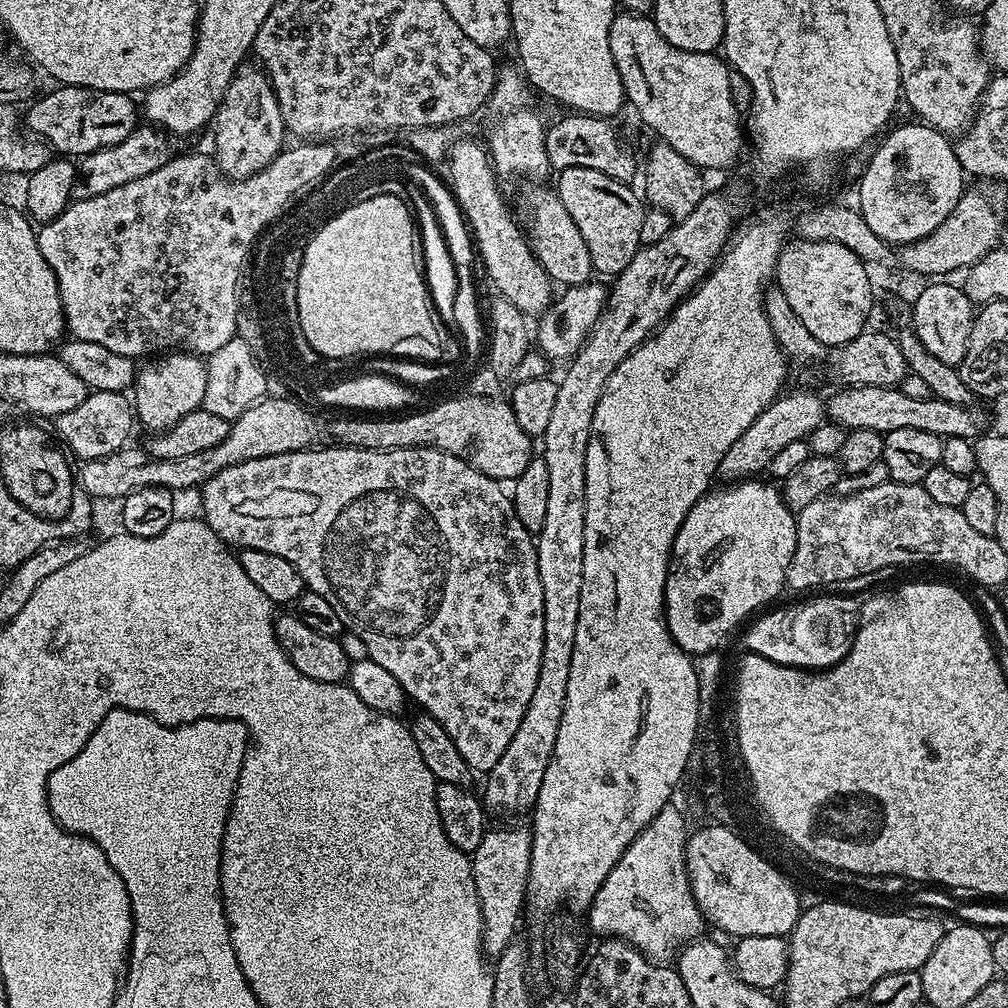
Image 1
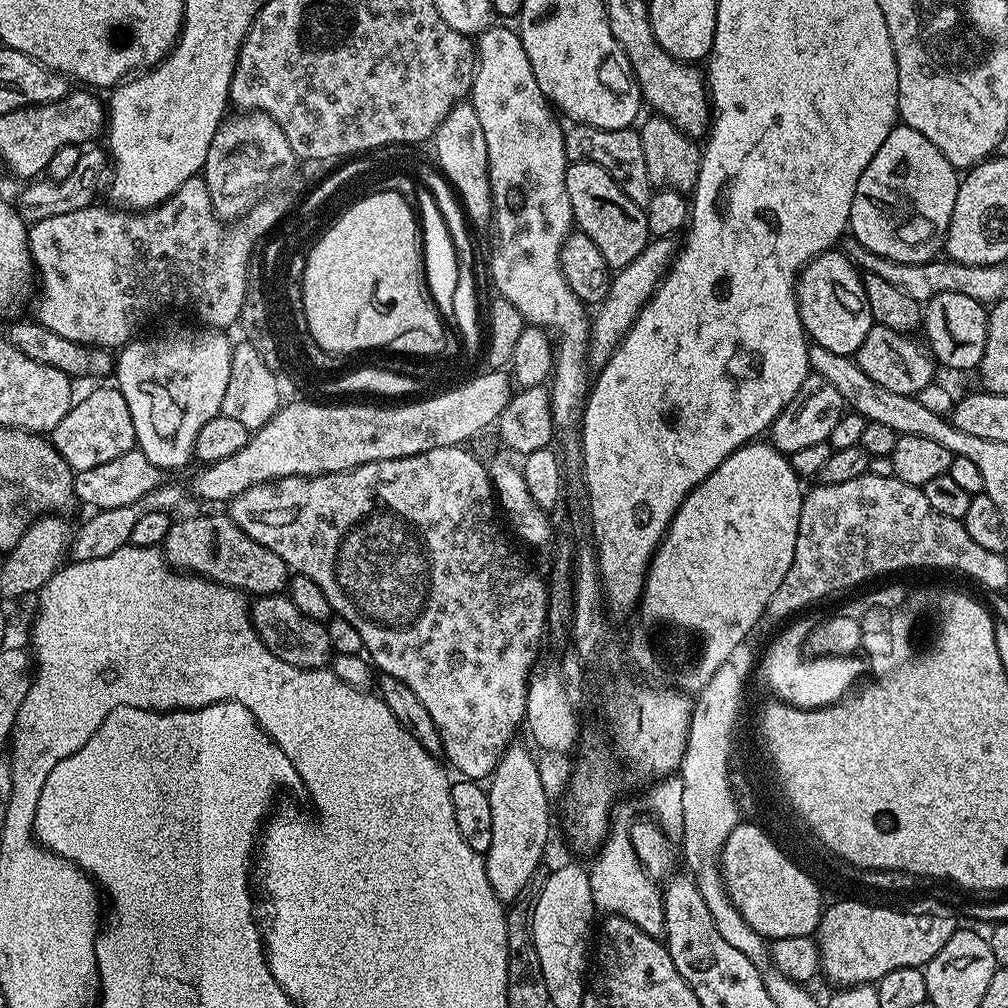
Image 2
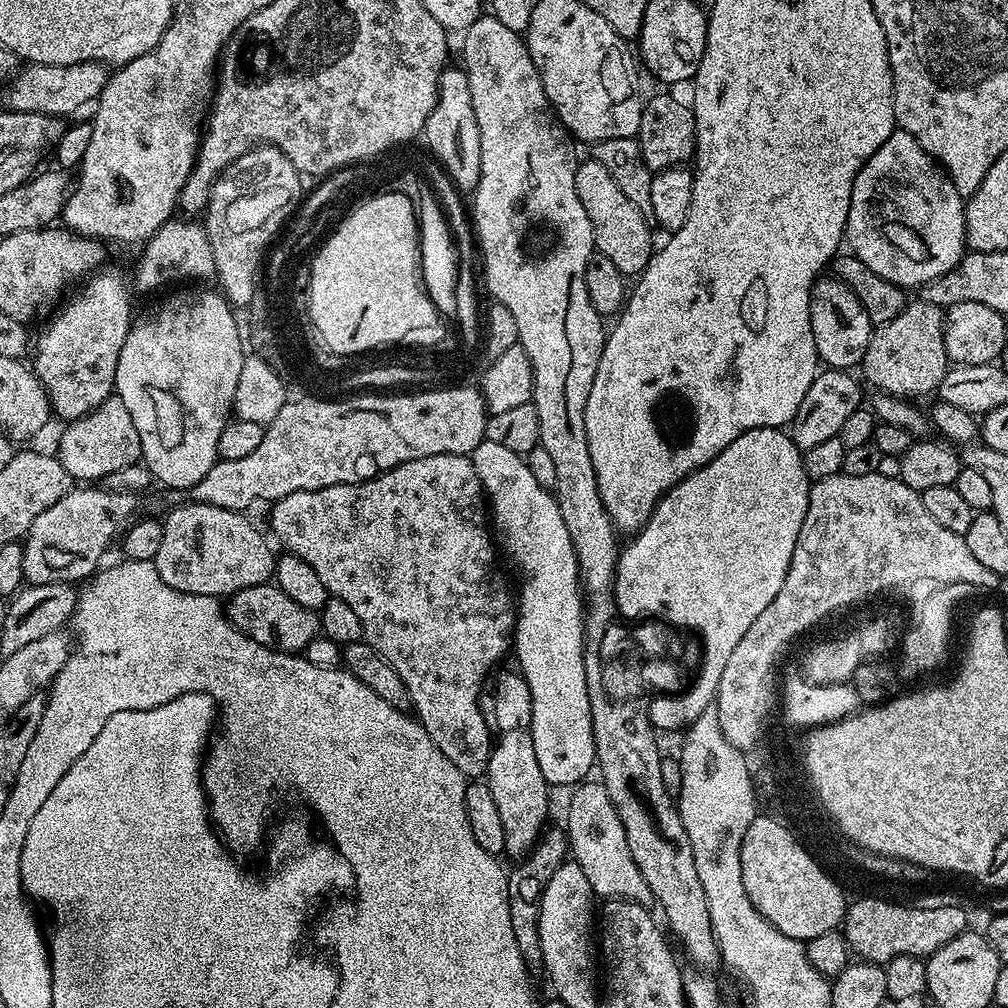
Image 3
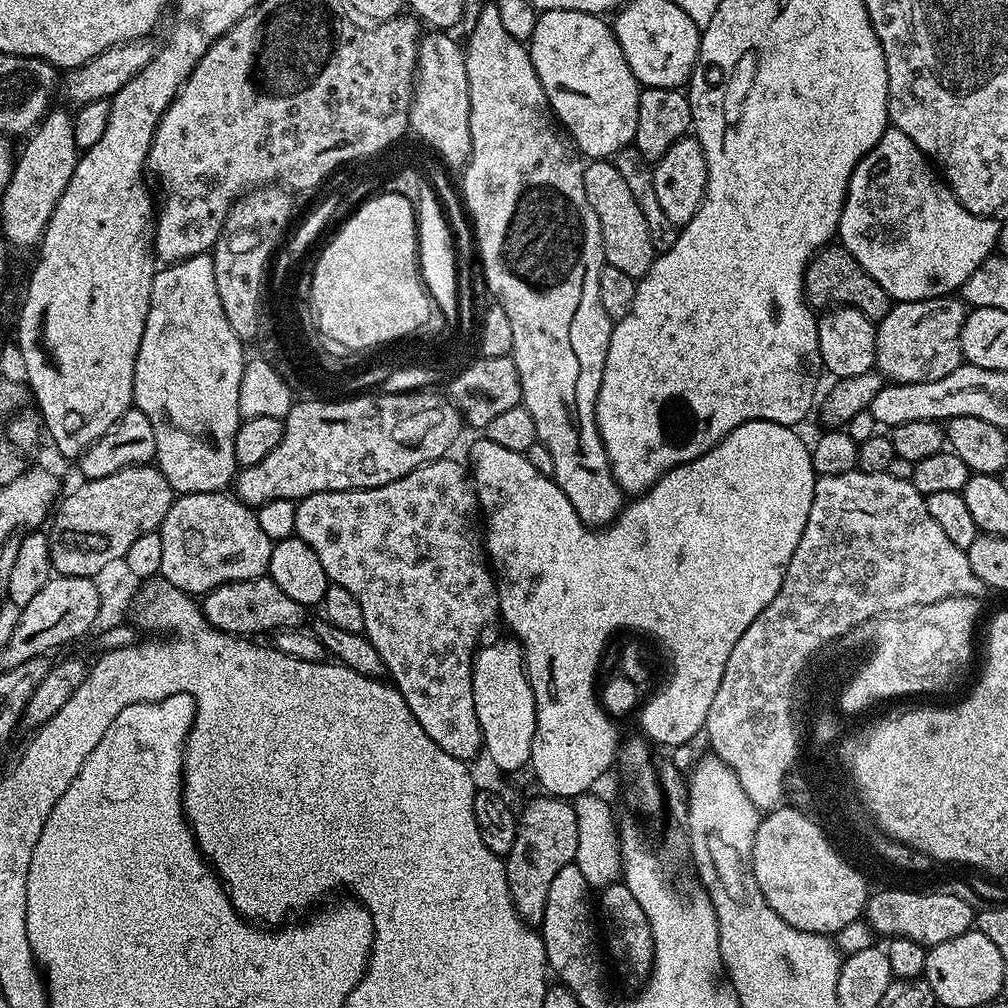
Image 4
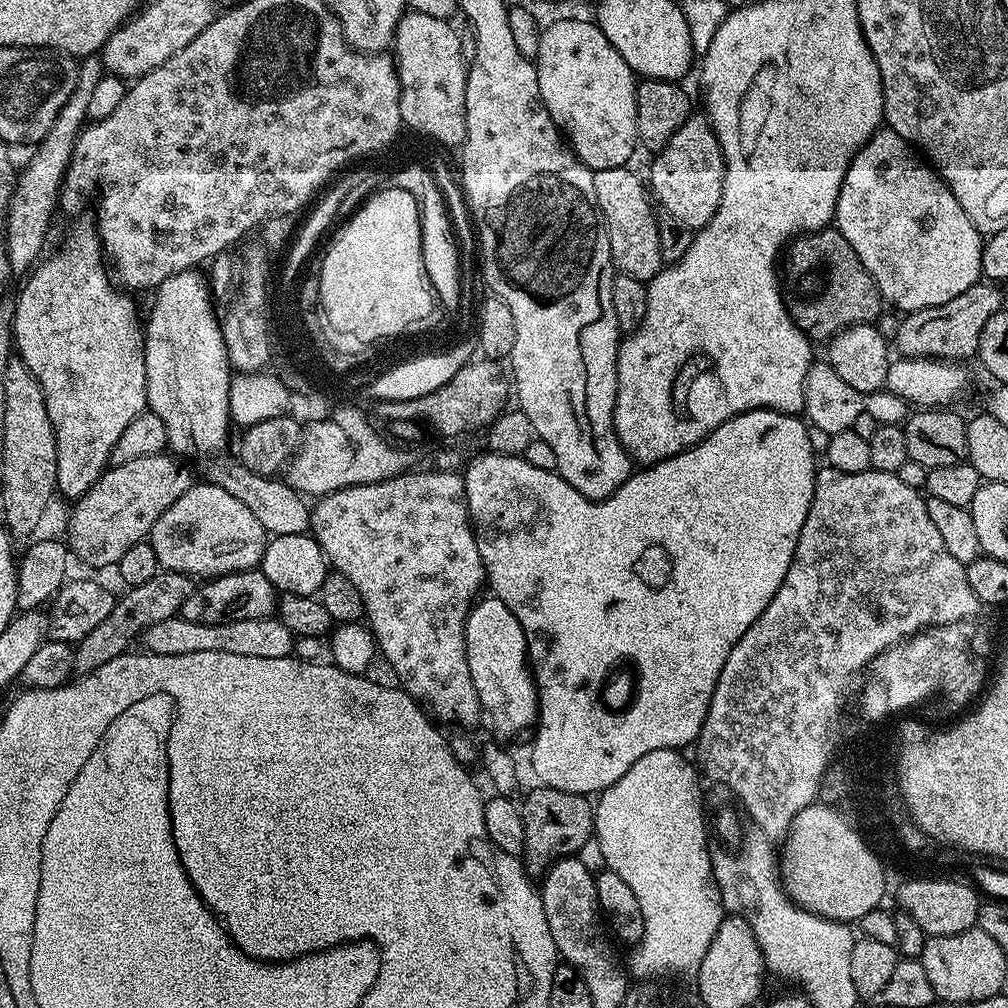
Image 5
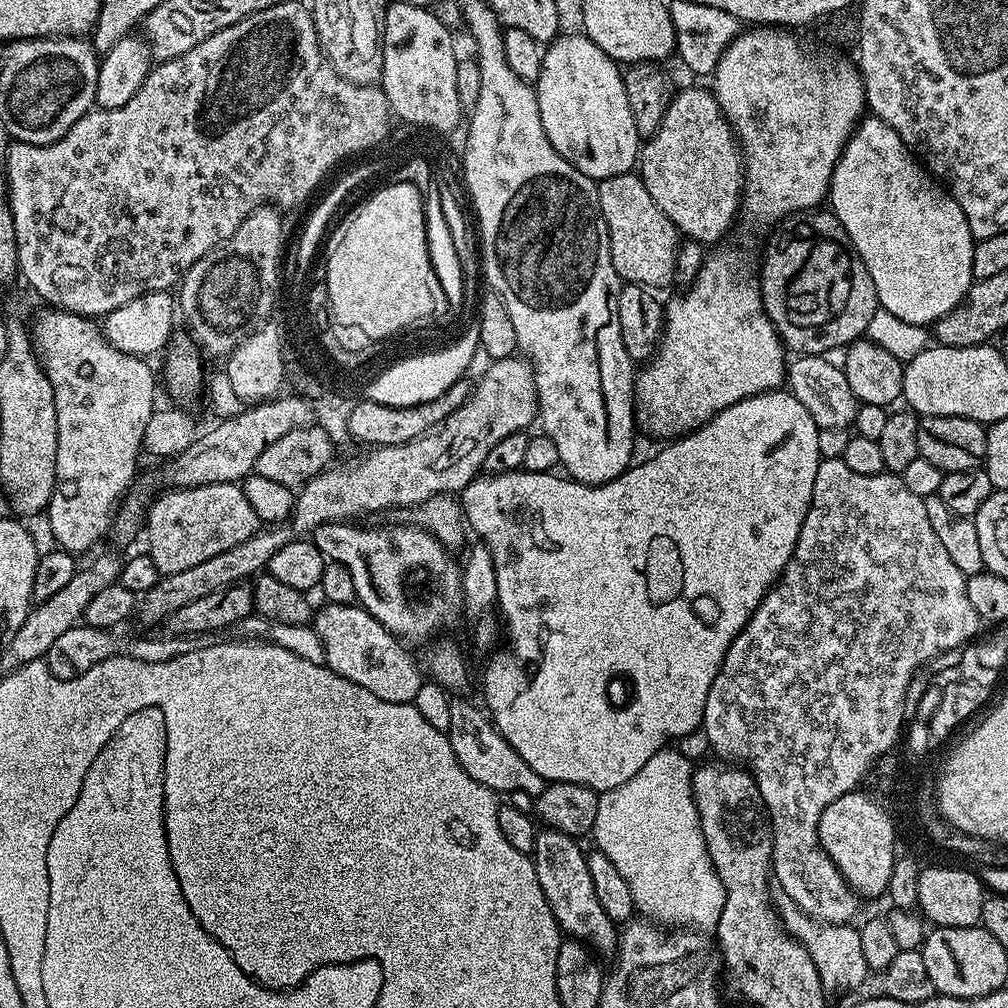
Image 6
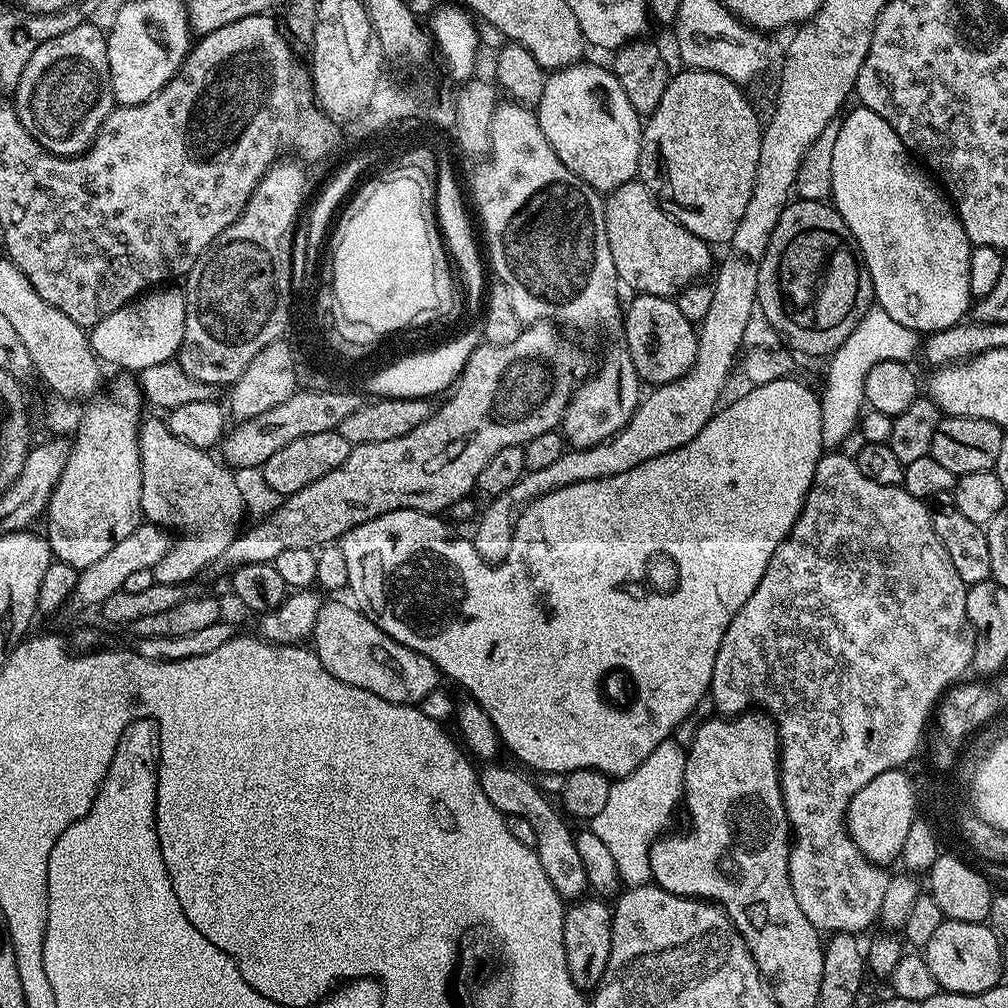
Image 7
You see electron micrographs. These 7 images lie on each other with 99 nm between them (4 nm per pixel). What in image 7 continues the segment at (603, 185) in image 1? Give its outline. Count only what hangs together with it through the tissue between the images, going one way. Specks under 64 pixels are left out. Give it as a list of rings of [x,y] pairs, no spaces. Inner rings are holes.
[[[630,179],[607,193],[604,213],[606,214],[606,238],[610,238],[610,254],[614,258],[616,278],[625,289],[633,288],[631,291],[636,294],[645,292],[672,298],[701,278],[707,277],[704,275],[708,271],[708,275],[713,271],[713,249],[709,244],[702,238],[690,234],[690,230],[683,228],[673,216],[668,215],[656,200],[656,195],[645,184],[641,184],[639,179]]]

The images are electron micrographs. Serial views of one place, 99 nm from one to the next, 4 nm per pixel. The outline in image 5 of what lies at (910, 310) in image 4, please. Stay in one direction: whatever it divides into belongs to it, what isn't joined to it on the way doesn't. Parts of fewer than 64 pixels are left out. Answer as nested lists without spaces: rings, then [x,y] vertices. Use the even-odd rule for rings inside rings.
[[[979,282],[958,294],[958,298],[950,298],[950,302],[942,302],[942,306],[930,306],[926,310],[907,313],[899,321],[894,333],[894,348],[901,357],[918,359],[944,360],[951,362],[968,362],[979,350],[979,339],[982,328],[990,316],[1002,308],[1000,292],[995,283]]]

